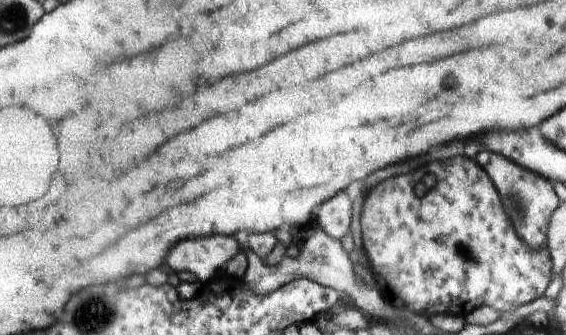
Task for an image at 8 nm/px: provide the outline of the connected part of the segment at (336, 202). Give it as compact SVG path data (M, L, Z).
M346 193L336 195L332 203L324 203L324 207L320 207L320 211L316 213L317 225L328 237L340 240L350 230L351 213L350 197Z

